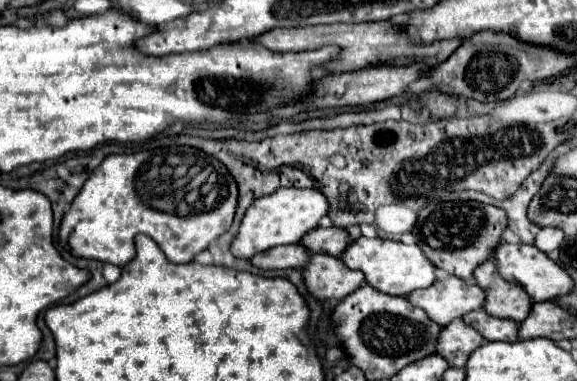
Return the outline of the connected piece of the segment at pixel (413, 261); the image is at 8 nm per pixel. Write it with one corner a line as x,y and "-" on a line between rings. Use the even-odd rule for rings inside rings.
358,237
354,239
342,253
342,261
348,269
358,269
364,273
364,281
374,287
380,293
386,295
400,295
406,297
414,289
424,289
432,285
436,279
434,271
436,267
424,257
418,245
404,245
400,241
388,241
388,239
368,239
368,237

